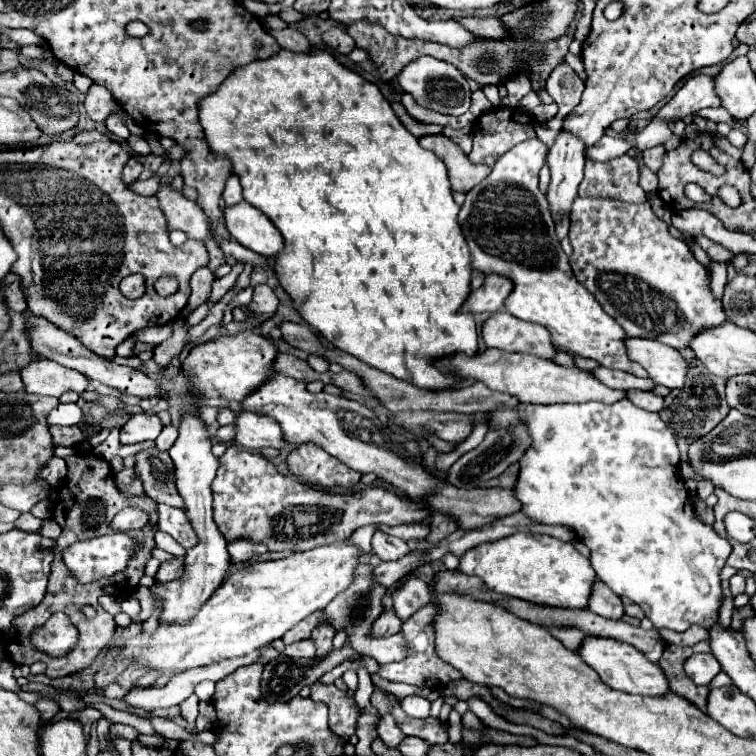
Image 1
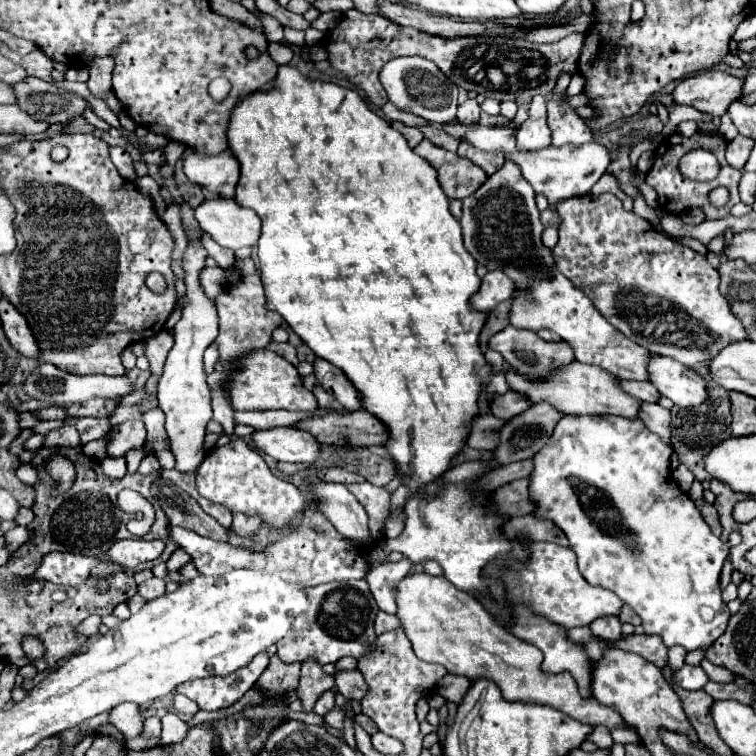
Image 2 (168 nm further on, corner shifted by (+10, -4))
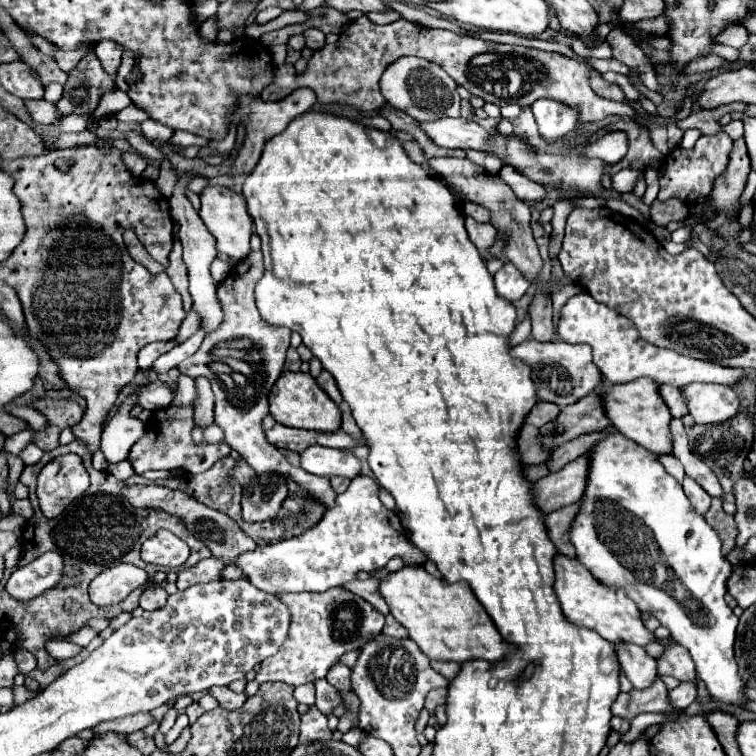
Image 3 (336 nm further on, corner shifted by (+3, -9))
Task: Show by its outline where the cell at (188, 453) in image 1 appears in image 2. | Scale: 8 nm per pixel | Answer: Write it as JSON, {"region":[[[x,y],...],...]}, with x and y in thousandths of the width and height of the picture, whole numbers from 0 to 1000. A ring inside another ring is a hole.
{"region":[[[249,302],[243,307],[249,315],[249,328],[241,339],[241,357],[249,399],[241,410],[241,421],[230,431],[230,460],[225,463],[217,481],[217,495],[209,503],[209,537],[220,548],[220,571],[225,582],[225,595],[233,606],[233,622],[254,624],[267,614],[272,603],[272,598],[267,595],[267,585],[272,574],[272,561],[280,553],[280,526],[272,508],[272,492],[267,487],[267,468],[288,444],[288,415],[283,399],[265,378],[265,357],[270,354],[270,344],[275,339],[265,320],[267,307],[257,302]]]}

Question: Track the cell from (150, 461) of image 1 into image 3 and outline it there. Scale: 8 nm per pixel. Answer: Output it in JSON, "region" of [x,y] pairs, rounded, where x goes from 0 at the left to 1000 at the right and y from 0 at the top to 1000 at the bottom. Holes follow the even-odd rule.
{"region":[[[176,642],[176,644],[163,644],[163,655],[179,671],[213,671],[218,679],[237,684],[245,692],[247,702],[258,713],[271,718],[276,724],[276,729],[287,739],[292,739],[295,745],[303,745],[316,731],[335,729],[340,724],[340,718],[329,708],[324,708],[308,687],[303,687],[300,681],[295,681],[295,679],[290,679],[284,673],[276,673],[274,668],[263,665],[261,660],[255,660],[253,655],[247,655],[242,649],[229,649],[229,647],[221,647],[221,644],[213,644],[213,642]]]}

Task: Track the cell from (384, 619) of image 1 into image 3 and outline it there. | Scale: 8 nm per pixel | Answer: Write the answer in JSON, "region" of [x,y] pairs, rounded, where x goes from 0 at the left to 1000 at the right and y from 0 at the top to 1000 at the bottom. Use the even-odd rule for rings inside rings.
{"region":[[[512,813],[509,816],[509,829],[507,829],[507,837],[515,840],[515,843],[538,843],[536,837],[536,829],[530,829],[530,824],[525,824],[525,819],[520,819],[520,813]]]}

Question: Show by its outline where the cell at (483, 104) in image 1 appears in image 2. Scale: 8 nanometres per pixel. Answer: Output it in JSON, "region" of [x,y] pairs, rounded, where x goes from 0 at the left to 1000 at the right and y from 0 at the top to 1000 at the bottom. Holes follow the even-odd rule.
{"region":[[[616,132],[614,138],[606,140],[606,159],[616,161],[616,164],[627,164],[632,161],[635,153],[635,140],[630,132]]]}

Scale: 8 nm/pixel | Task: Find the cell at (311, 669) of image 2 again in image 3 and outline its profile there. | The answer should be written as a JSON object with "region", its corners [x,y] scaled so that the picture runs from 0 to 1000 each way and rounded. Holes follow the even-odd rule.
{"region":[[[411,933],[403,946],[398,946],[398,980],[419,980],[438,978],[438,967],[433,962],[433,948]]]}

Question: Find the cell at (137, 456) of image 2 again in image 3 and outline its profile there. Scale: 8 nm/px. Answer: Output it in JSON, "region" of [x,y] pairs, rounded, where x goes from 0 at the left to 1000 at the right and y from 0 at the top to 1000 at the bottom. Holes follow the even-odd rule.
{"region":[[[218,538],[208,541],[202,552],[194,557],[194,573],[187,583],[173,591],[171,610],[181,628],[197,620],[245,620],[250,626],[274,623],[287,607],[303,602],[300,586],[255,586],[255,544],[250,538]]]}

